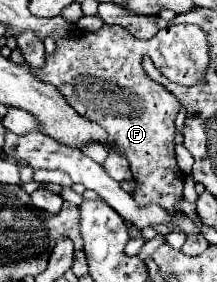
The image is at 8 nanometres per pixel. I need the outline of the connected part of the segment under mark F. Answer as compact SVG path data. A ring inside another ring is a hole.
M103 25L97 33L83 33L77 37L59 39L55 53L45 55L43 67L31 67L27 61L23 61L21 65L29 69L37 79L49 81L51 85L55 85L65 97L65 101L81 117L99 123L107 131L109 135L107 147L113 147L117 153L127 157L131 165L133 179L139 185L135 191L135 199L139 199L139 203L143 205L155 203L159 207L169 207L175 211L177 209L175 201L181 197L183 181L185 181L185 175L179 171L175 161L175 151L173 151L175 147L173 121L181 109L181 103L165 87L161 87L159 83L147 77L147 73L141 67L141 59L145 53L147 53L147 43L135 39L127 29L118 25Z

